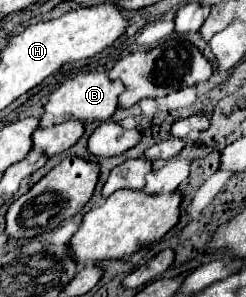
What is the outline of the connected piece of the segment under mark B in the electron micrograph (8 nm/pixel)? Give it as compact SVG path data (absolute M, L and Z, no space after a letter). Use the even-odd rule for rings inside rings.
M86 72L78 74L74 78L68 78L56 92L50 94L48 104L44 110L54 116L54 122L66 122L66 120L108 120L116 106L118 106L118 96L124 92L124 84L120 80L110 80L106 72Z

